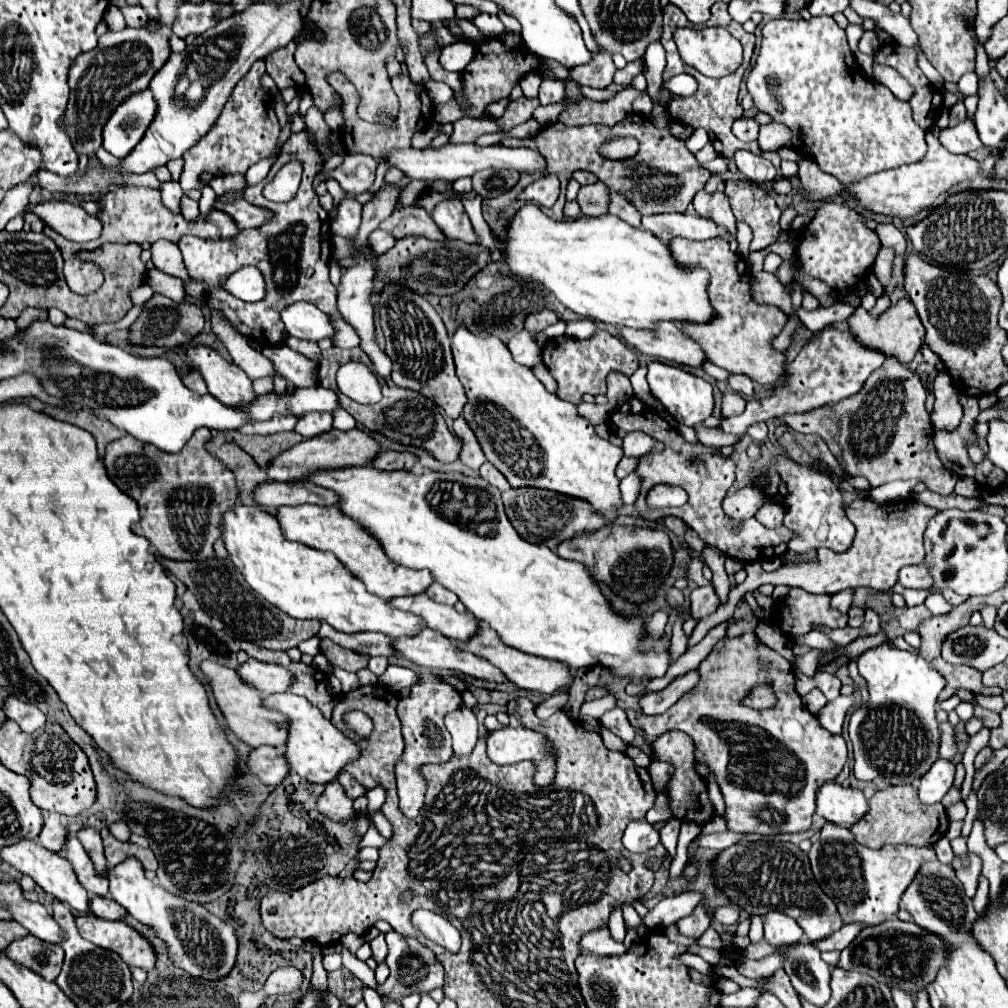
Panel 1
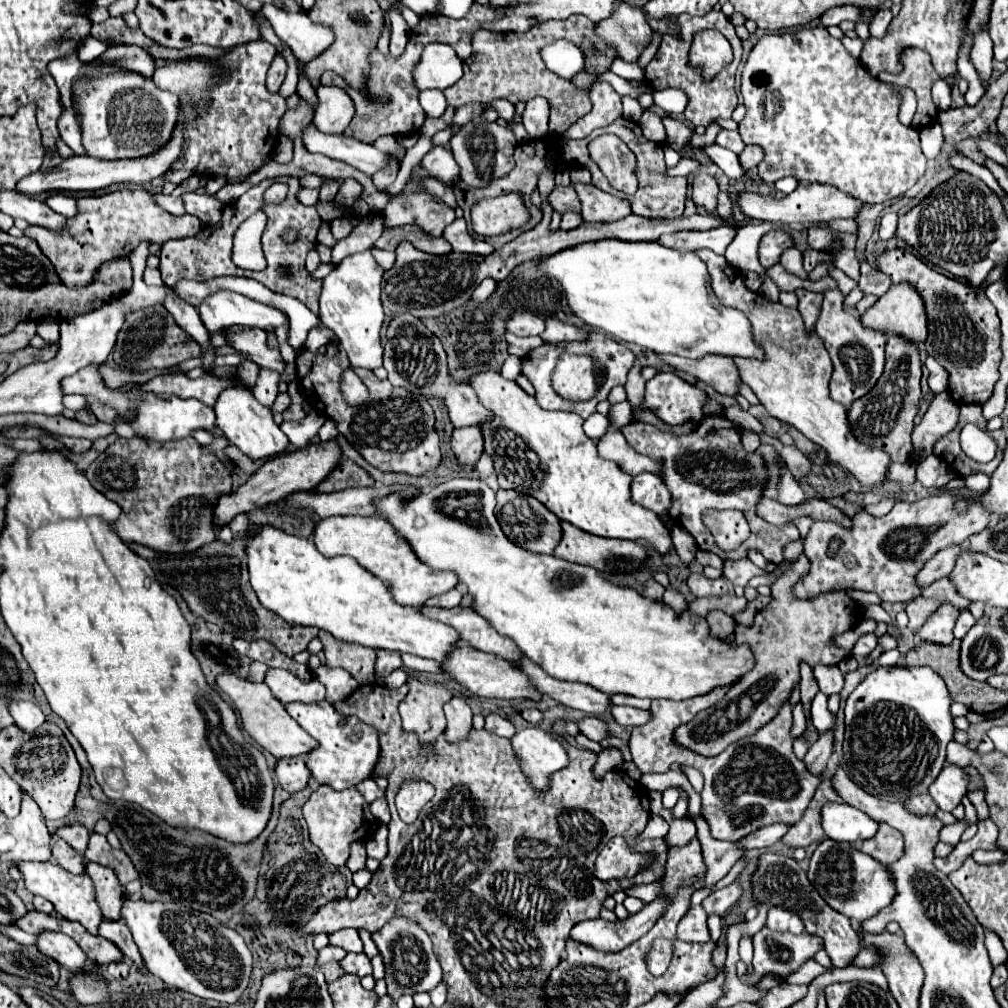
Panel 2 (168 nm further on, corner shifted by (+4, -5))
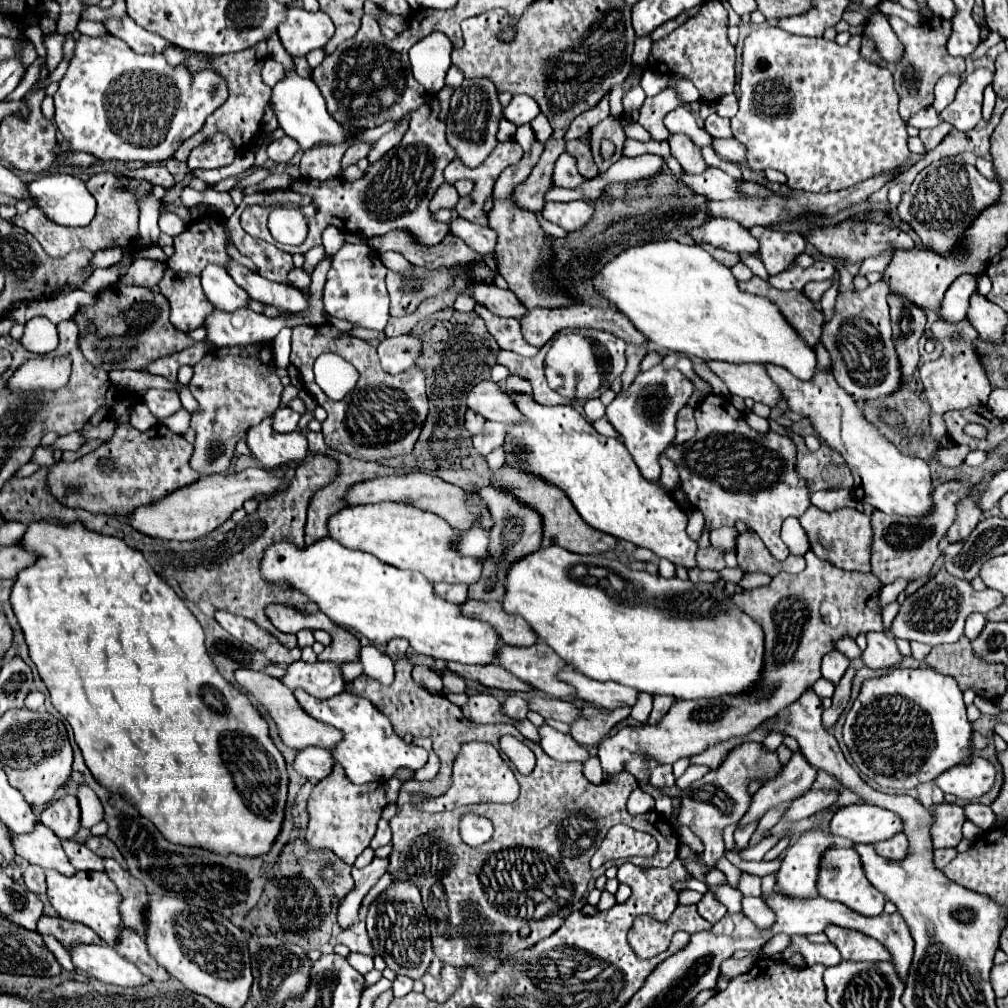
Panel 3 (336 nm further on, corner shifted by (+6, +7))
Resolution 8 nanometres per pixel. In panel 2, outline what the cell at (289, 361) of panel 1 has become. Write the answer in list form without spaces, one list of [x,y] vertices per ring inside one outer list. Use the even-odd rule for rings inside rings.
[[[230,327],[226,333],[226,341],[234,351],[242,353],[248,361],[256,363],[258,367],[274,369],[278,373],[284,371],[284,363],[280,359],[278,349],[268,347],[266,331],[258,327]]]

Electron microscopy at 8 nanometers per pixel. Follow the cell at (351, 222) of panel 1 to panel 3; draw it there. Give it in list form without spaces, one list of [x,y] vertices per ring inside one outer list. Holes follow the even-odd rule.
[[[344,243],[342,249],[332,257],[332,267],[324,285],[324,311],[336,319],[344,319],[354,327],[372,329],[382,333],[388,321],[388,291],[386,291],[386,267],[364,243]]]

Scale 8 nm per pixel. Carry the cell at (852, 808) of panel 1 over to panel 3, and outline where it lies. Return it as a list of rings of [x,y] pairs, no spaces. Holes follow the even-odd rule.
[[[868,803],[840,807],[830,821],[830,833],[846,837],[852,843],[876,843],[892,837],[896,831],[902,831],[900,817]]]

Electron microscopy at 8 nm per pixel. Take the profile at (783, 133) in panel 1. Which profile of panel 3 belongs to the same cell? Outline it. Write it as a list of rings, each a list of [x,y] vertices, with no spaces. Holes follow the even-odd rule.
[[[716,139],[714,151],[732,163],[742,163],[746,159],[746,147],[736,139]]]

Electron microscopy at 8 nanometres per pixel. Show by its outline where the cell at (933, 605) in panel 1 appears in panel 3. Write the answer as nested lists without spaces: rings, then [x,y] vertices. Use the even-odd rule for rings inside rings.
[[[970,613],[968,619],[966,619],[966,625],[964,625],[964,635],[966,635],[968,639],[974,639],[974,637],[982,631],[984,623],[986,623],[984,615],[980,615],[980,613]]]

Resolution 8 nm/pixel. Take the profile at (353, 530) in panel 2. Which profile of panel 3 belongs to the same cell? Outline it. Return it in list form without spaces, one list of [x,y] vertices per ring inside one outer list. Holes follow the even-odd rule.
[[[374,503],[374,505],[360,505],[360,507],[344,507],[342,511],[334,513],[328,519],[328,537],[332,537],[334,541],[338,541],[340,545],[348,547],[348,549],[362,549],[366,553],[372,553],[374,557],[378,557],[380,561],[400,567],[400,569],[410,569],[410,571],[420,571],[430,583],[476,583],[480,579],[480,563],[472,557],[464,557],[458,555],[452,547],[450,541],[456,535],[456,531],[438,515],[428,513],[428,511],[420,511],[416,507],[408,507],[404,503]]]

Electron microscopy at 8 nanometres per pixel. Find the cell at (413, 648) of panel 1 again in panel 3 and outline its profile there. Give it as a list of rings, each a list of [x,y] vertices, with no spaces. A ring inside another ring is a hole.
[[[536,641],[532,647],[500,645],[496,665],[550,697],[564,699],[572,695],[572,689],[556,679],[556,671],[564,667],[564,661],[544,641]]]

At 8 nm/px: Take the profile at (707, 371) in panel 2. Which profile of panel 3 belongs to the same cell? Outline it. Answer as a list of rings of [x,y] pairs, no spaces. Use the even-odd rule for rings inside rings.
[[[706,361],[712,373],[716,373],[728,387],[732,395],[742,399],[752,397],[770,407],[780,399],[778,387],[770,381],[760,363],[724,363],[724,361]]]

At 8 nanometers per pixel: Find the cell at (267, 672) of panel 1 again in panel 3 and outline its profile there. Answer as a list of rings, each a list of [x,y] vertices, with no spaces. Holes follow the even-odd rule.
[[[294,661],[286,667],[282,683],[290,689],[304,689],[312,697],[328,699],[332,695],[342,693],[344,679],[340,675],[338,663],[306,663]]]

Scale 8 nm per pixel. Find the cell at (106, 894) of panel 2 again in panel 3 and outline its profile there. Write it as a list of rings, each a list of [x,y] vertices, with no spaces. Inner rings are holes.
[[[104,859],[104,871],[120,891],[120,917],[122,923],[130,929],[144,931],[144,907],[148,903],[148,893],[144,883],[138,879],[132,879],[128,871],[124,871],[114,859]]]

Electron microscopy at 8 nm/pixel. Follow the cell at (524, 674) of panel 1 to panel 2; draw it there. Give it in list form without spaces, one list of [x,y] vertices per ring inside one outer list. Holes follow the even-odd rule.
[[[526,657],[522,661],[518,661],[518,667],[524,669],[524,673],[530,677],[530,681],[534,683],[534,687],[540,693],[552,697],[554,701],[558,701],[566,707],[584,711],[594,717],[602,717],[610,707],[610,695],[596,691],[594,687],[584,685],[584,683],[570,683],[570,681],[554,679],[546,671],[542,671],[542,667],[538,667],[536,663],[532,663]]]

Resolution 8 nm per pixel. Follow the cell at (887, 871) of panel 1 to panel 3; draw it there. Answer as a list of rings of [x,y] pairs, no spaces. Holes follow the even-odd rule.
[[[830,847],[824,851],[818,871],[818,893],[824,899],[844,903],[860,915],[874,917],[880,915],[884,909],[884,895],[878,889],[874,889],[874,885],[866,879],[860,855],[854,851],[854,847]]]

